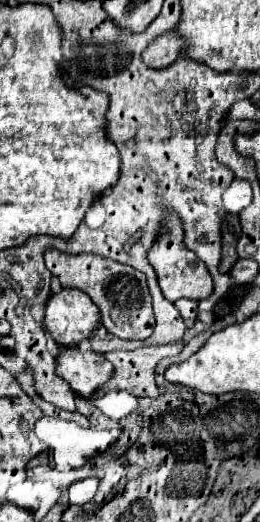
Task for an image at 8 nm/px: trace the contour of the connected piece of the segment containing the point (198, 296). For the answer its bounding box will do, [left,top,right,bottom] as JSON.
[149,213,213,303]

